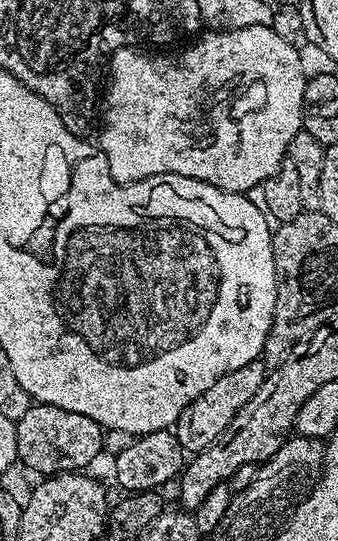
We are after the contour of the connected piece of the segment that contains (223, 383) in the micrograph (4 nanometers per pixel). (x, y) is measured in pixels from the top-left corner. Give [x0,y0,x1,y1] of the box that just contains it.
[174,362,265,454]

